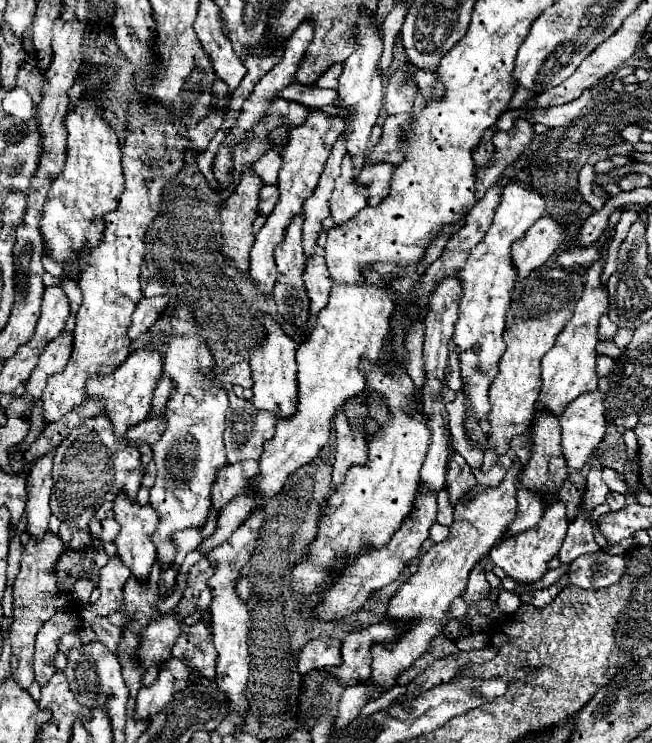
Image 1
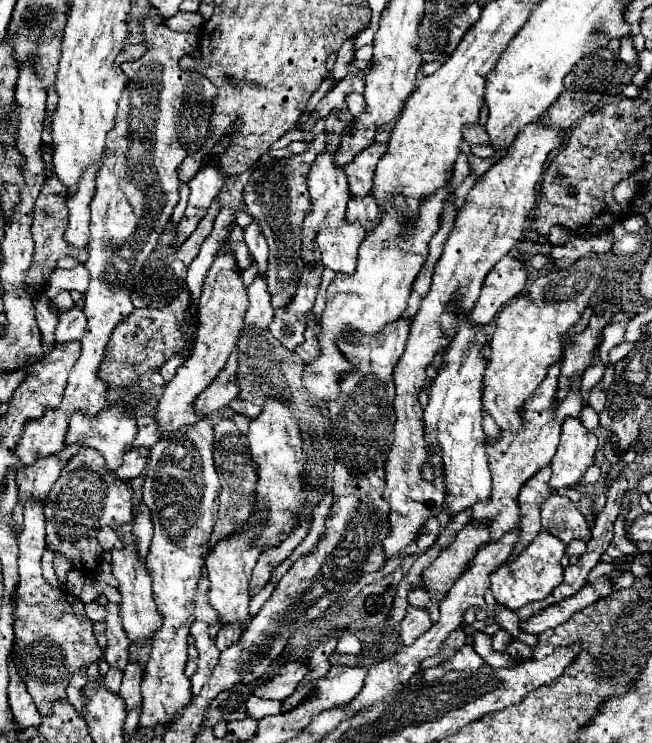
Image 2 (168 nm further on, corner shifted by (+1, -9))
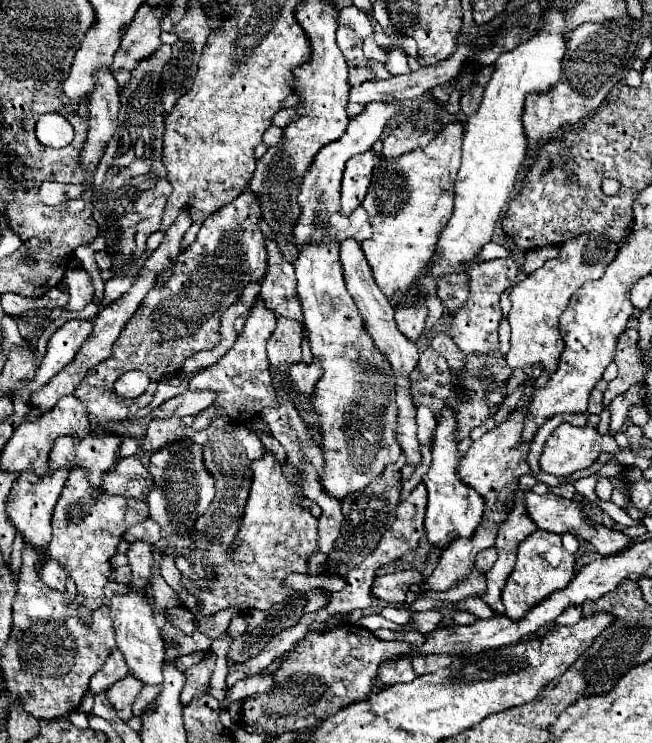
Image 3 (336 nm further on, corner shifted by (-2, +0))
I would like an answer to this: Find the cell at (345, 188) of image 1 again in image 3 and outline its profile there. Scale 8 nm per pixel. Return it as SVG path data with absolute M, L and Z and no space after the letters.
M348 237L346 241L340 243L340 265L344 271L346 287L348 287L350 295L354 297L356 307L360 309L360 313L364 317L364 325L366 325L370 337L374 339L374 345L380 349L380 353L392 365L392 371L396 377L396 405L398 405L398 429L396 429L396 433L398 433L398 441L400 441L400 447L406 451L406 461L412 465L418 465L422 457L420 457L420 443L416 437L416 407L414 407L412 395L410 395L410 373L416 367L418 357L420 357L418 345L412 341L406 341L406 337L402 337L402 333L398 331L396 321L394 321L394 307L382 295L378 285L374 283L372 273L370 273L370 265L362 253L360 243L354 237Z

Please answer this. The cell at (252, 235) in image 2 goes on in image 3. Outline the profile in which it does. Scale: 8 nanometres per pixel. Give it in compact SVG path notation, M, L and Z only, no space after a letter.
M264 239L264 245L268 251L268 269L260 281L260 297L264 299L266 307L272 309L276 315L302 321L302 307L298 301L294 267L286 263L272 239Z

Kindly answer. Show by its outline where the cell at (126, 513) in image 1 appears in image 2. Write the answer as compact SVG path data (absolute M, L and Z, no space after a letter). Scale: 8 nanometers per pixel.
M125 534L125 536L123 536L125 548L121 548L121 550L111 550L111 556L113 556L111 568L113 568L113 576L115 576L117 582L119 582L119 586L117 586L117 590L119 590L119 594L121 594L119 616L121 616L125 634L127 634L129 642L135 642L137 646L145 646L147 642L153 640L155 632L159 630L161 618L159 618L159 612L157 612L157 606L155 606L155 600L153 600L149 570L147 570L147 566L145 566L143 562L139 562L133 540L135 540L133 534Z

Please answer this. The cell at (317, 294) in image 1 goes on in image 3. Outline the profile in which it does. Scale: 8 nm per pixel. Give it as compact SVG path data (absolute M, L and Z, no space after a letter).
M312 357L310 363L300 361L298 365L292 365L292 367L290 367L290 373L292 373L292 379L294 379L296 389L298 389L300 393L312 395L314 385L316 385L316 381L318 381L320 375L322 375L322 365L318 365L318 359Z

